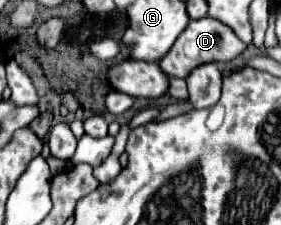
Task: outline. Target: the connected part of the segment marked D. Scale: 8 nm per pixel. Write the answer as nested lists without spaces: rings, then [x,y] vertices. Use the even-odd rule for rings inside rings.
[[[202,18],[202,20],[190,20],[184,28],[184,34],[174,42],[172,50],[158,62],[160,70],[164,70],[170,78],[186,78],[196,66],[206,62],[228,62],[236,58],[240,52],[244,52],[246,44],[222,22],[214,18]]]

